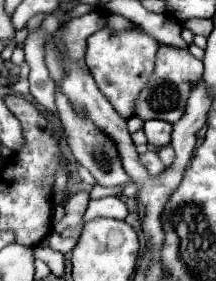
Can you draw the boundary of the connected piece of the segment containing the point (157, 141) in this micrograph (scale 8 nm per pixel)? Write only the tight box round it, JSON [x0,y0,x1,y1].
[143,120,173,148]

